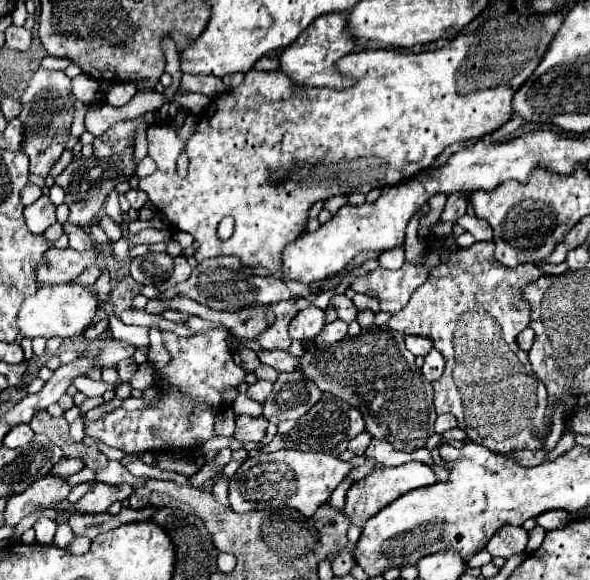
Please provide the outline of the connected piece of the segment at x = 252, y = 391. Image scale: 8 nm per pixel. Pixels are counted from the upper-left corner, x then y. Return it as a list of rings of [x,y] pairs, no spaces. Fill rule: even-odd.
[[[257,380],[253,386],[247,388],[247,396],[257,400],[259,404],[263,404],[267,400],[267,394],[271,394],[271,382],[265,382],[265,380]]]

